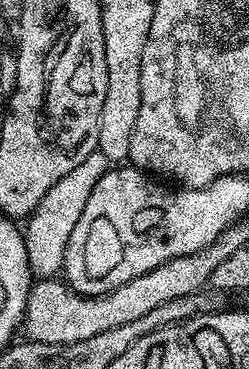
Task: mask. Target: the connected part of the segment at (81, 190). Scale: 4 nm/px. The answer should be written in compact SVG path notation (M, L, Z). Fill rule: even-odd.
M100 151L91 153L76 168L58 180L36 206L30 218L32 226L25 227L24 235L28 252L35 253L29 257L29 262L37 277L53 277L63 267L62 255L69 242L70 232L73 231L74 224L78 222L78 217L81 216L94 185L109 168L108 158ZM36 252L40 256L36 256Z

